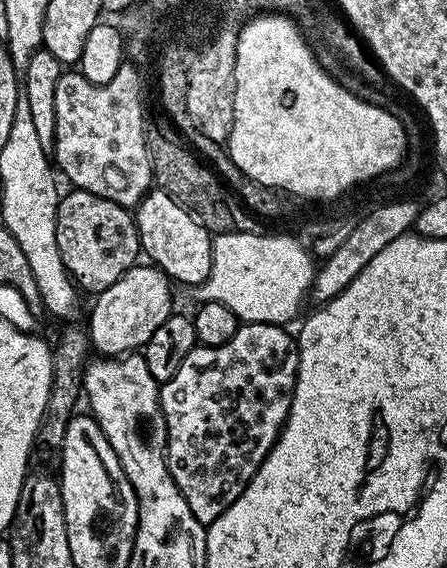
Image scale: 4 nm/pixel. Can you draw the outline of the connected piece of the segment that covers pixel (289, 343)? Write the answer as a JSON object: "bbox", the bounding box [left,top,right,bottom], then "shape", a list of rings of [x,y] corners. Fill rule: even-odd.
{"bbox":[158,322,298,524],"shape":[[[248,322],[239,325],[236,336],[232,336],[232,340],[228,340],[228,344],[220,344],[219,346],[195,345],[194,350],[188,352],[188,356],[184,356],[184,364],[180,364],[176,376],[172,376],[172,380],[161,383],[158,391],[158,402],[162,406],[166,421],[168,472],[172,476],[172,480],[176,480],[176,488],[180,488],[184,500],[188,500],[188,508],[192,508],[192,516],[196,516],[196,520],[200,520],[204,524],[215,522],[238,499],[240,492],[244,492],[244,488],[250,483],[252,476],[258,471],[260,464],[266,459],[270,449],[273,448],[274,441],[278,439],[278,434],[282,430],[282,425],[286,423],[286,418],[290,415],[292,396],[298,379],[298,342],[295,335],[293,338],[286,330],[289,329],[285,325],[272,322]]]}

